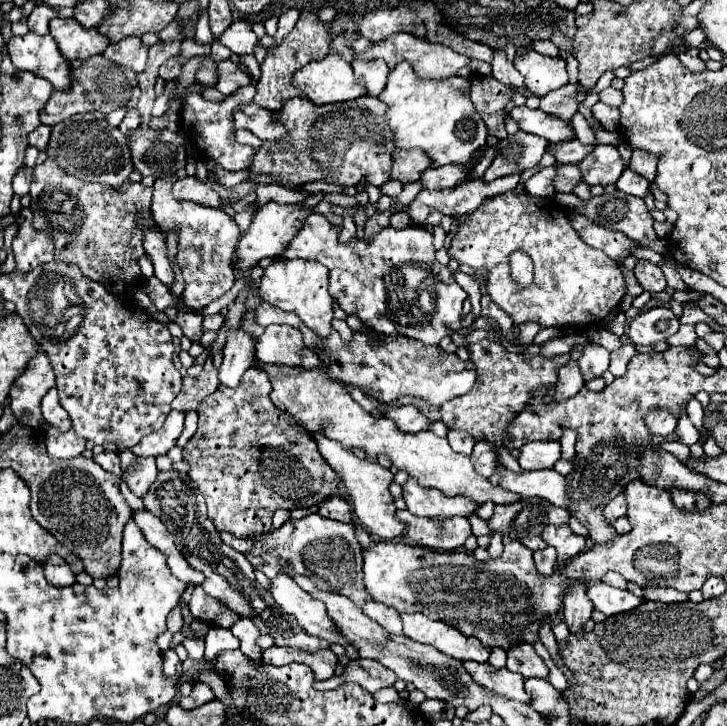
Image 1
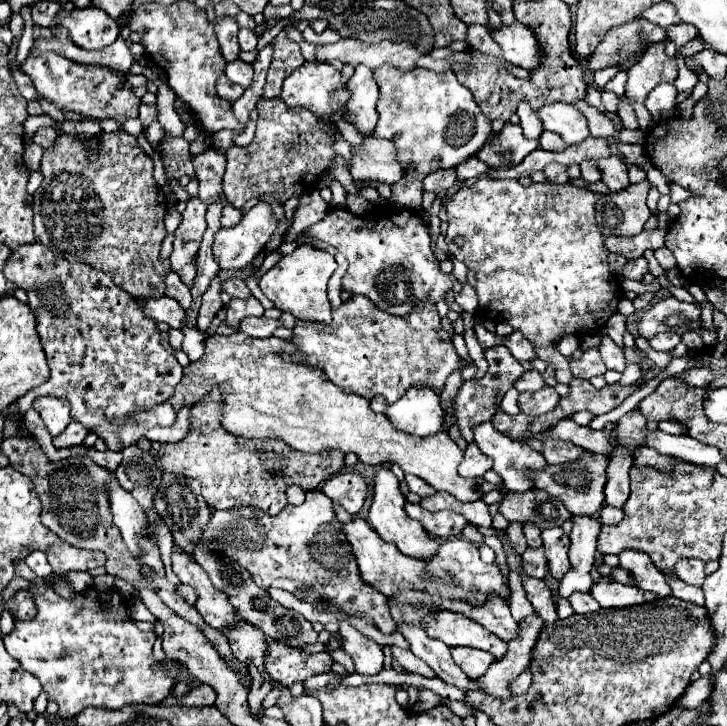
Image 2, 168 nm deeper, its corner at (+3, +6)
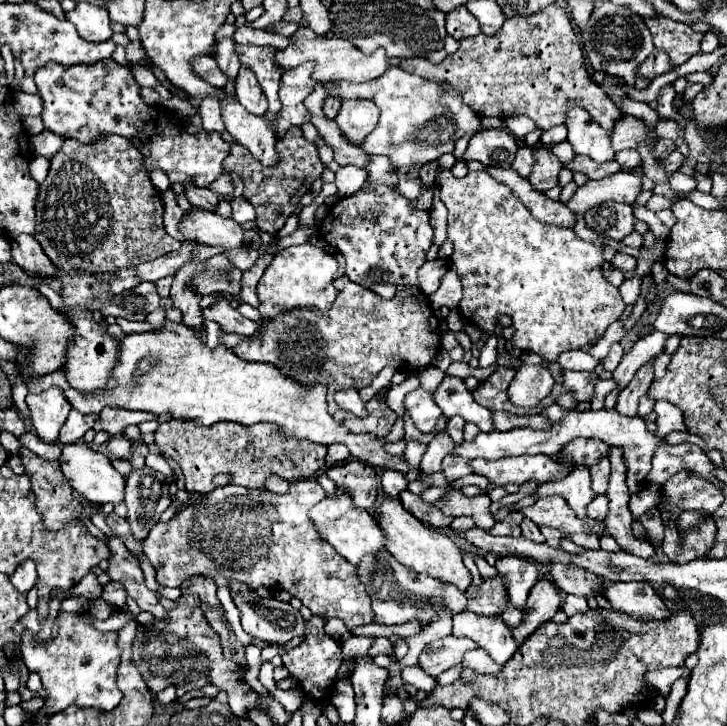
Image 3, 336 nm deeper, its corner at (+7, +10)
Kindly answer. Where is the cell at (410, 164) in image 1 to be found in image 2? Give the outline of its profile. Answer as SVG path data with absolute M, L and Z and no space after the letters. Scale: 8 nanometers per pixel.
M364 136L358 148L352 148L350 172L354 180L378 180L394 184L402 178L402 166L396 162L394 144L376 136Z

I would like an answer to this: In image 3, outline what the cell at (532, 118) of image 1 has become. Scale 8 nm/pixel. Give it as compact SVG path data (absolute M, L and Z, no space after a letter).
M572 106L566 112L566 128L568 128L568 142L572 144L576 154L586 154L596 162L614 158L608 132L600 128L600 124L596 124L584 108Z

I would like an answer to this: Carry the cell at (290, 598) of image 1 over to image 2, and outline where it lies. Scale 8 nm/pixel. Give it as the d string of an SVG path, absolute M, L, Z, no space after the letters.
M340 622L340 634L344 638L342 648L352 656L356 672L364 676L374 676L384 666L384 652L382 648L362 636L356 628L352 628L348 622Z

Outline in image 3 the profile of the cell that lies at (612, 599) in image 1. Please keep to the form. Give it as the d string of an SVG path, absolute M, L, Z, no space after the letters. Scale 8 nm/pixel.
M612 582L604 588L604 596L614 610L634 612L634 616L644 616L650 620L664 620L670 616L664 600L648 582Z

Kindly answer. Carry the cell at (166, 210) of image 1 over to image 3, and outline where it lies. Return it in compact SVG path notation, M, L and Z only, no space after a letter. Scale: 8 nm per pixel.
M234 198L230 204L232 204L232 220L236 220L238 224L256 220L256 212L254 212L252 204L248 204L248 200L244 200L244 198Z

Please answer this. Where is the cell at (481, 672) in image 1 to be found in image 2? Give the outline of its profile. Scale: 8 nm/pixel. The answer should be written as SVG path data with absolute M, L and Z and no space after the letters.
M456 646L450 648L450 654L454 658L454 662L470 676L484 676L484 672L488 670L488 664L492 664L496 658L484 650L476 650L476 648L466 648L466 646Z

